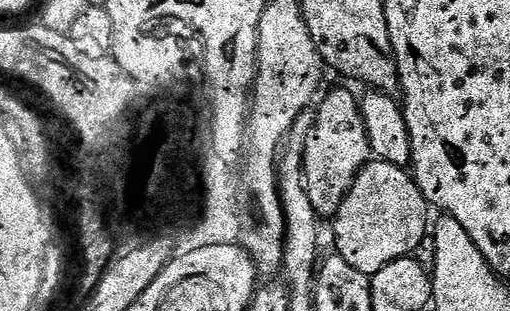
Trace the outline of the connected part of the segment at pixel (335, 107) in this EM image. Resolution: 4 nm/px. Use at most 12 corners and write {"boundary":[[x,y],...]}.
{"boundary":[[359,97],[317,107],[304,180],[316,214],[335,217],[370,159]]}

